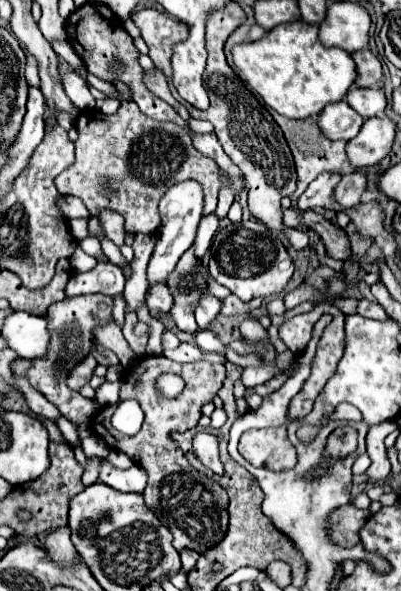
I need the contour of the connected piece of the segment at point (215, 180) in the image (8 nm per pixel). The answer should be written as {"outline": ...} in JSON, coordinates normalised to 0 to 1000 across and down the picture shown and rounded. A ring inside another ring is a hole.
{"outline":[[[302,174],[287,195],[257,195],[242,184],[202,188],[187,201],[187,218],[197,222],[197,235],[187,239],[187,276],[137,303],[137,313],[152,330],[202,333],[232,367],[247,367],[252,350],[277,354],[307,364],[317,394],[387,394],[401,384],[401,330],[411,330],[426,313],[466,303],[506,313],[506,364],[536,357],[556,293],[526,266],[481,249],[461,215],[431,205],[387,205],[357,195],[337,174]],[[257,299],[277,303],[282,330],[272,333],[247,323],[247,303]]]}

